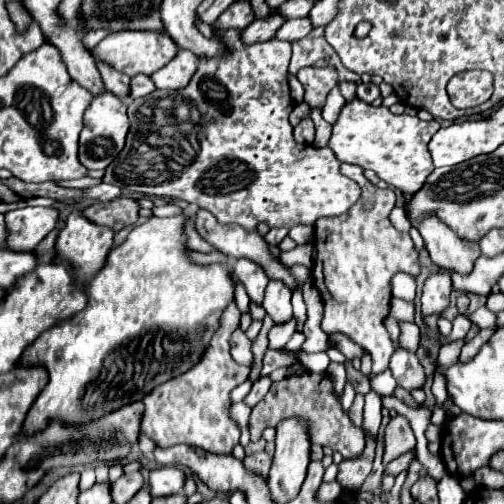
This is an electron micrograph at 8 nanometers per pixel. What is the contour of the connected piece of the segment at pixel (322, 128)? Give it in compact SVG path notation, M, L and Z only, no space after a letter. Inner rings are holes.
M316 108L310 112L310 116L312 116L314 126L316 126L316 140L314 140L314 146L316 146L316 148L324 148L324 146L328 146L328 138L330 138L332 126L322 118L320 110L316 110Z

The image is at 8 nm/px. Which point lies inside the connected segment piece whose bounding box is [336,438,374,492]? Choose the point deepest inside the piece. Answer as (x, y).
(351, 474)

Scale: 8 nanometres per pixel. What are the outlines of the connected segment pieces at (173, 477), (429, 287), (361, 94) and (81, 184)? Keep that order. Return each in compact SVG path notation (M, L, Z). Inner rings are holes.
M162 466L150 472L150 496L168 496L168 494L176 494L182 492L182 484L184 484L184 472L176 466Z
M438 272L426 278L422 288L422 314L442 314L450 302L452 282L448 272Z
M369 82L360 83L356 90L357 97L369 104L381 96L379 86Z
M86 176L86 177L75 179L75 180L59 181L59 182L56 182L56 184L62 187L85 189L85 188L96 186L100 184L101 182L102 182L101 179L94 179L89 176Z

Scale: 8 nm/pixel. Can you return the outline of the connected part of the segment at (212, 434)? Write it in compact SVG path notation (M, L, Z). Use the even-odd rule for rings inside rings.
M232 302L224 310L220 328L214 334L202 360L186 374L156 386L150 394L144 396L142 402L146 410L142 418L142 432L154 440L156 446L168 448L176 444L188 444L212 454L232 454L232 448L240 438L240 426L230 418L230 392L250 374L248 366L236 364L230 356L230 338L238 326L240 312L236 308L236 302Z

